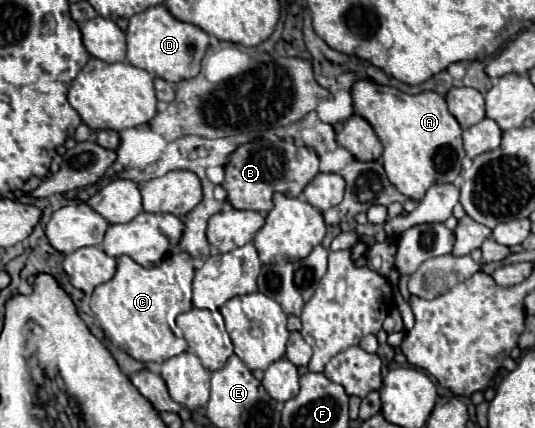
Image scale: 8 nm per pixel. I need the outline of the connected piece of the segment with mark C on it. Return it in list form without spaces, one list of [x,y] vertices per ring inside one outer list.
[[[172,253],[168,255],[160,265],[144,269],[142,265],[138,265],[136,261],[132,261],[130,257],[118,257],[118,267],[116,267],[116,275],[98,285],[98,289],[94,289],[92,299],[90,299],[90,307],[92,313],[96,315],[96,319],[100,321],[102,331],[106,333],[106,337],[120,347],[122,351],[126,351],[128,355],[132,355],[136,361],[142,363],[164,363],[170,357],[176,357],[180,353],[186,351],[186,341],[178,339],[172,329],[166,323],[166,315],[172,307],[180,307],[180,311],[190,309],[192,305],[192,279],[194,279],[194,265],[192,265],[192,257],[188,253]]]

